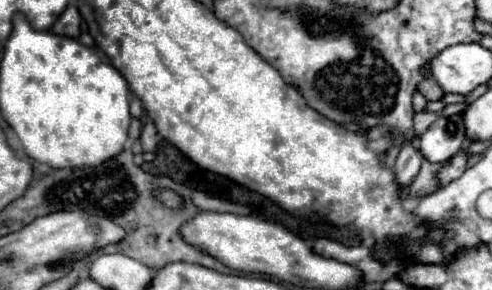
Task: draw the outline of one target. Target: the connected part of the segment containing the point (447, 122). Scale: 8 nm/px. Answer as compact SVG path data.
M461 115L439 117L419 137L419 151L431 163L445 163L463 147L463 139L465 139L465 125Z

